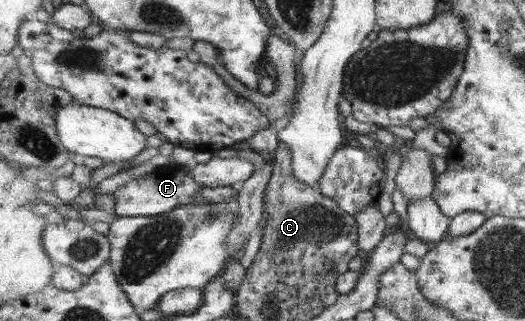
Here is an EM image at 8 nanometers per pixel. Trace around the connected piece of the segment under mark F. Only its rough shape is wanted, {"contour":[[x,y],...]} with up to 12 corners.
{"contour":[[190,165],[159,167],[113,193],[117,216],[213,204]]}

